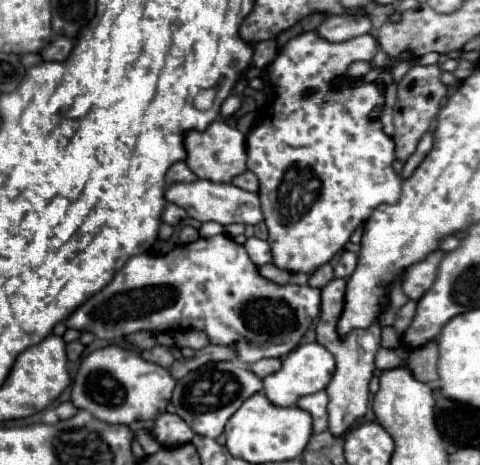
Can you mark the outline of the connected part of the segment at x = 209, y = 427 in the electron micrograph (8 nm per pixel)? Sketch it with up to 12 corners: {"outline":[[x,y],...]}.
{"outline":[[240,361],[182,377],[172,405],[188,427],[220,437],[262,389]]}

